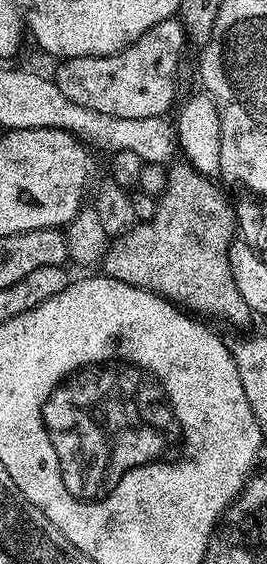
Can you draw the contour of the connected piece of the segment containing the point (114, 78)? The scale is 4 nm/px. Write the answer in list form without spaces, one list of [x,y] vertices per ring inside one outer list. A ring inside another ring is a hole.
[[[171,18],[140,34],[122,52],[61,61],[52,79],[64,98],[72,98],[72,102],[88,106],[88,110],[100,110],[100,114],[112,114],[116,118],[166,116],[178,92],[178,67],[185,48],[188,41],[182,21]]]

